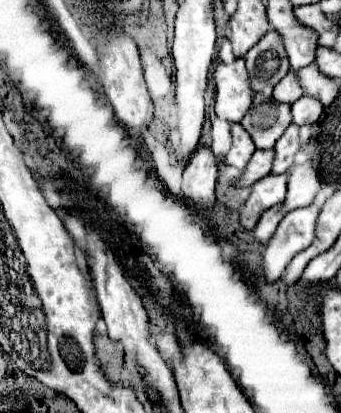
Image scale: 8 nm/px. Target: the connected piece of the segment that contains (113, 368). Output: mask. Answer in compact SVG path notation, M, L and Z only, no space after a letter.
M95 335L95 357L101 365L101 369L105 371L105 375L109 375L109 381L115 385L119 383L119 373L121 373L121 365L123 365L123 353L121 353L121 345L117 345L115 341L109 341L109 337L103 335Z

